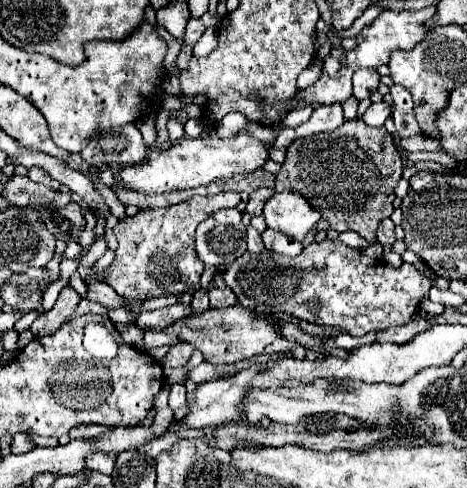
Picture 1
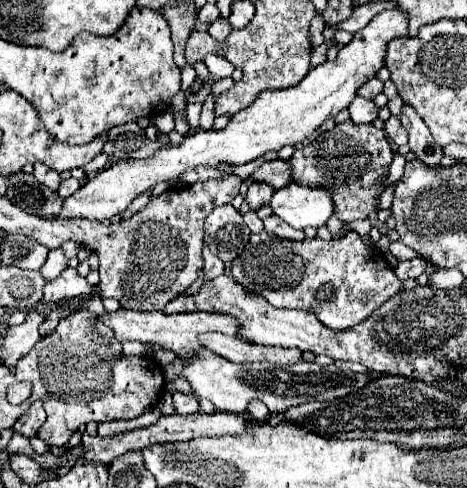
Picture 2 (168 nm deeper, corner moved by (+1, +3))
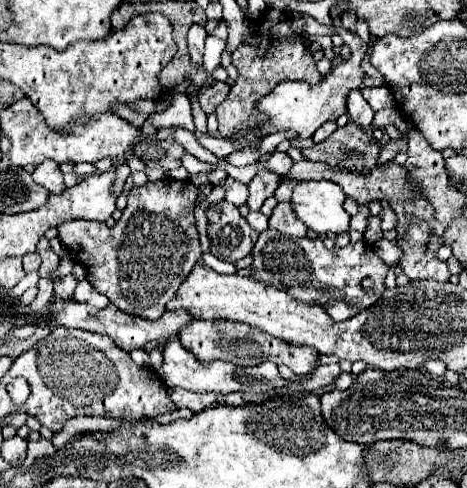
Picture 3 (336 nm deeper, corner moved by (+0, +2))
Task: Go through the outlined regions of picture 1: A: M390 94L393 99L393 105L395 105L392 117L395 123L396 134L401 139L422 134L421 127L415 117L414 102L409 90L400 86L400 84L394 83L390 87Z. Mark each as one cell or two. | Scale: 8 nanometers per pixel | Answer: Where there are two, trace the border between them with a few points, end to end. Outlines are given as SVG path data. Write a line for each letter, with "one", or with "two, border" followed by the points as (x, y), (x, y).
A: one

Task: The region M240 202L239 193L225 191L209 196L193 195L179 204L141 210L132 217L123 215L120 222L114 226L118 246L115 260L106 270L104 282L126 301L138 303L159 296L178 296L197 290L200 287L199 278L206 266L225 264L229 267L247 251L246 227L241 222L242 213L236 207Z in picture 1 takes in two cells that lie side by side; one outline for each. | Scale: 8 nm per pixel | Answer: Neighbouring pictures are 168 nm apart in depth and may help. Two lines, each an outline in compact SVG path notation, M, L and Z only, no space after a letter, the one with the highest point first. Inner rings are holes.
M233 191L200 196L162 208L146 209L136 216L126 217L114 226L118 242L115 260L106 270L104 282L117 295L130 302L144 302L159 296L178 296L200 287L200 276L205 270L196 251L196 229L212 212L236 207L241 202Z
M237 207L212 212L196 229L196 251L203 265L230 266L247 251L246 227Z

